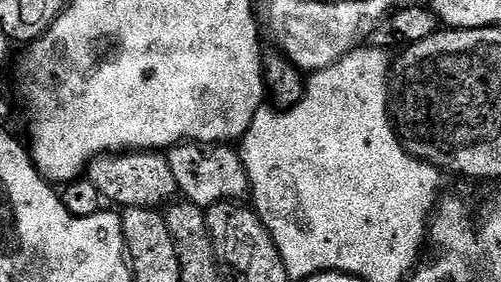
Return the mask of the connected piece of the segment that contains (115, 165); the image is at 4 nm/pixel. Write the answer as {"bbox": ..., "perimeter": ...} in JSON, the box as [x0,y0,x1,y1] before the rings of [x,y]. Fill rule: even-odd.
{"bbox":[88,150,179,209],"perimeter":[[[143,150],[98,156],[90,163],[88,178],[96,190],[100,190],[103,201],[110,200],[119,209],[153,208],[169,205],[179,195],[178,183],[172,174],[169,159],[161,151]]]}

